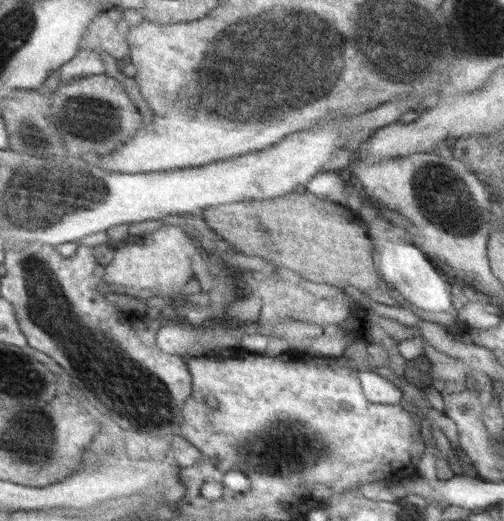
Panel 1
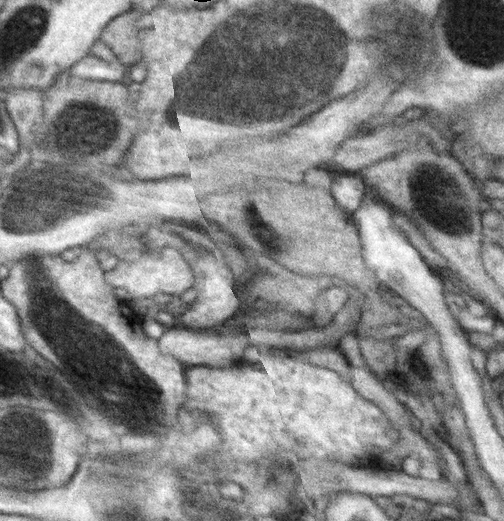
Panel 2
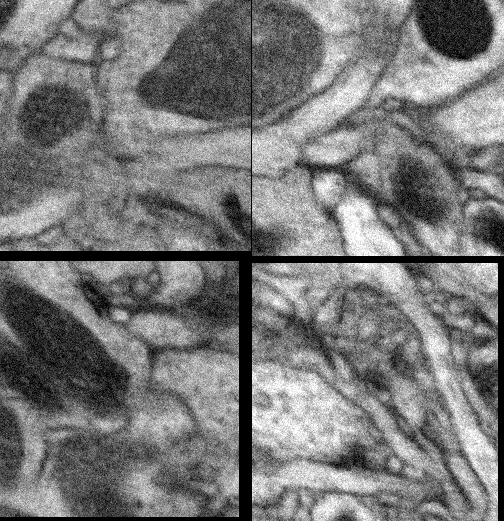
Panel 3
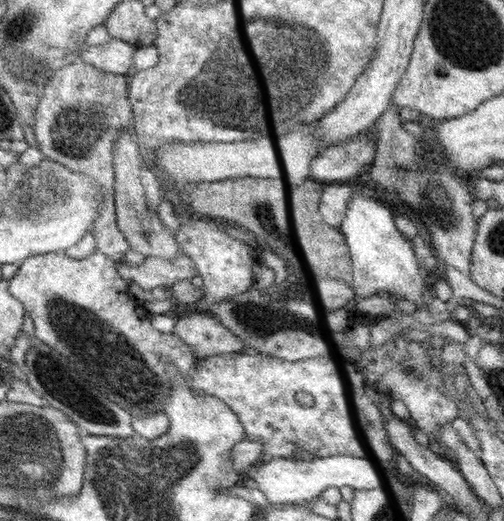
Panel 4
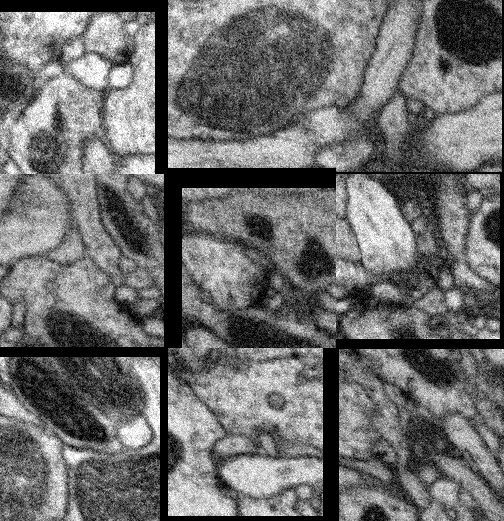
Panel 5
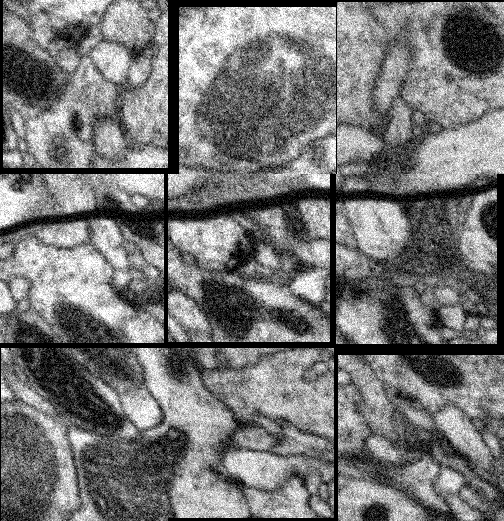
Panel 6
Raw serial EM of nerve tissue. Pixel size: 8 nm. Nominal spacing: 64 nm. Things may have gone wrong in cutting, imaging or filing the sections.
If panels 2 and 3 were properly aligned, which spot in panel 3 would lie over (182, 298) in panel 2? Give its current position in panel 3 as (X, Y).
(147, 281)

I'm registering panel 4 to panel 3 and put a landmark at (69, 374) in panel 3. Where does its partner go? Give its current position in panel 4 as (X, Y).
(110, 381)

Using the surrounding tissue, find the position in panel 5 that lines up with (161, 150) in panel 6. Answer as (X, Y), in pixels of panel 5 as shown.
(143, 154)

